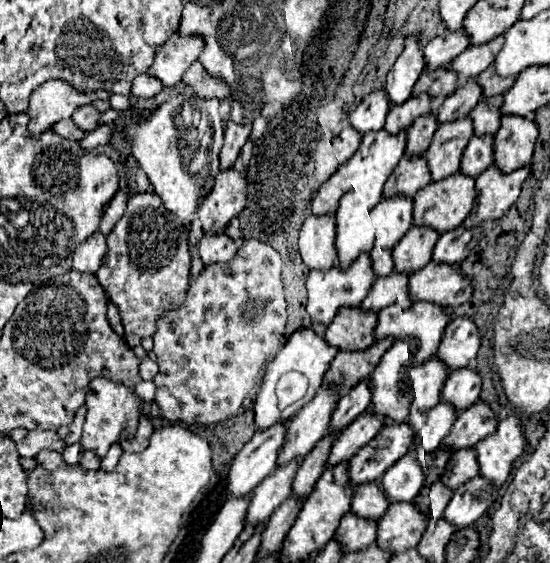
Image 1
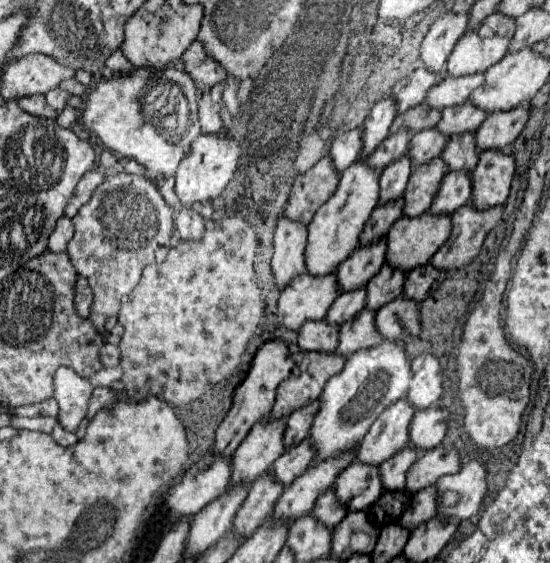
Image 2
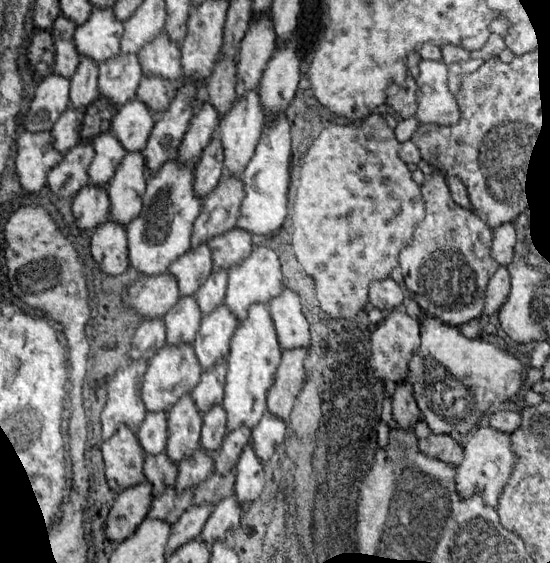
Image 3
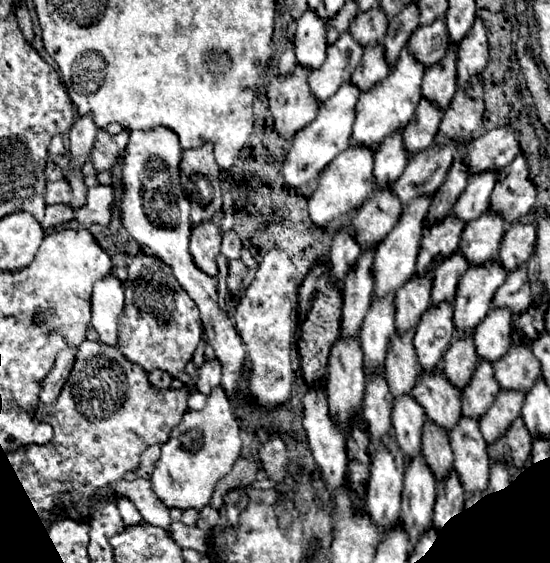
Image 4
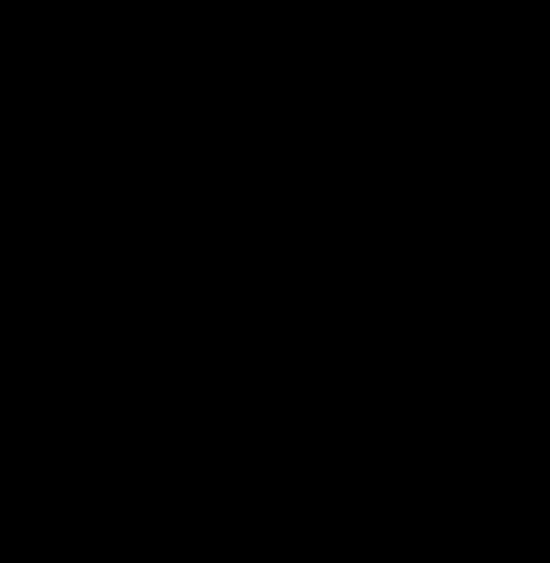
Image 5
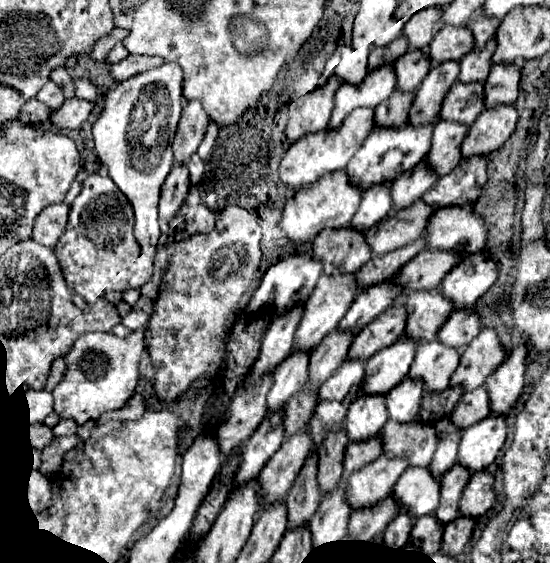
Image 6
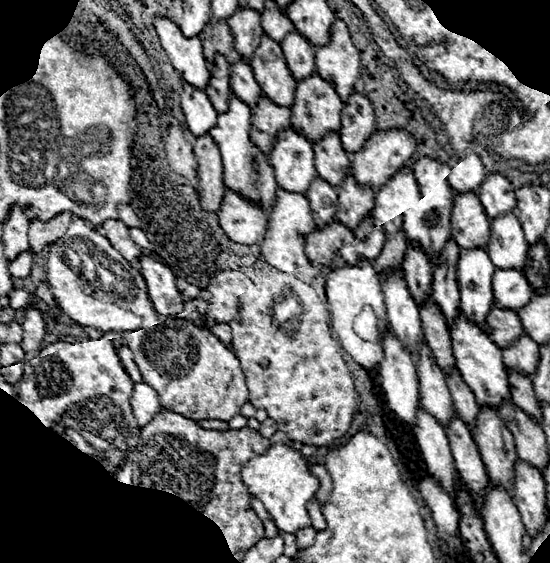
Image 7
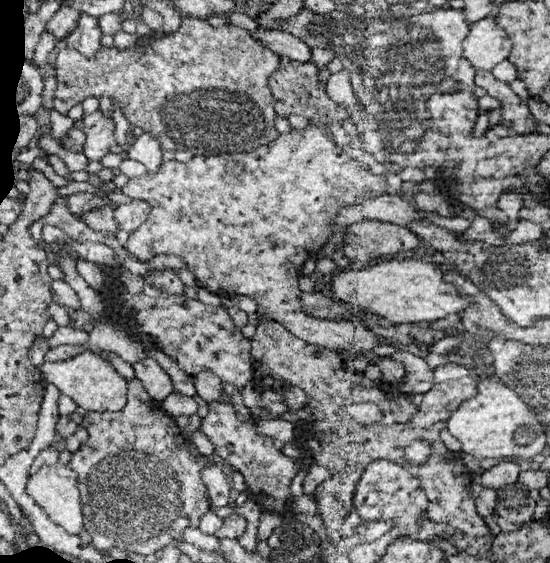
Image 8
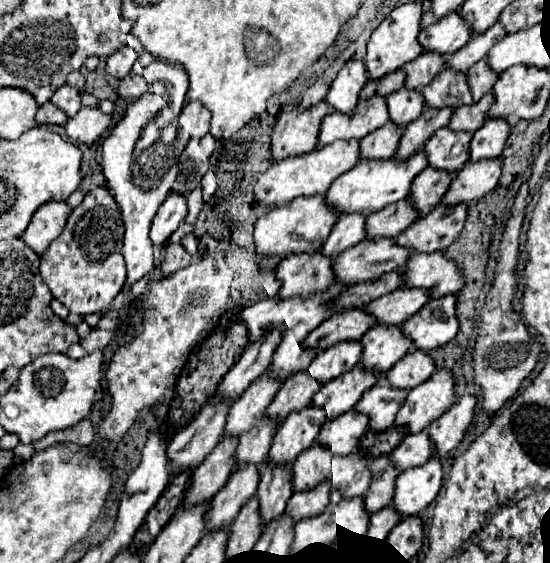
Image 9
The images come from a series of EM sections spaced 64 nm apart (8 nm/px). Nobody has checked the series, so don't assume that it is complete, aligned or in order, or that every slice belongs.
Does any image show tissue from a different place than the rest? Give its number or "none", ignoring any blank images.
8

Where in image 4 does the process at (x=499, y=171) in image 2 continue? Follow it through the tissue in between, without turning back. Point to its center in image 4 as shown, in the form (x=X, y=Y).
(x=463, y=11)

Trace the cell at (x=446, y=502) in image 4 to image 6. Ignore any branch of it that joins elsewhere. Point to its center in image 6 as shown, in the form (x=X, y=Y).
(x=291, y=560)

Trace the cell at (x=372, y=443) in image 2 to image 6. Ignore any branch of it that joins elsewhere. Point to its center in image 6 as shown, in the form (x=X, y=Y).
(x=428, y=310)

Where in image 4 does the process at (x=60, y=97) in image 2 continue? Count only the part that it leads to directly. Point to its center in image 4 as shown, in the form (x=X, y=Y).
(x=57, y=193)

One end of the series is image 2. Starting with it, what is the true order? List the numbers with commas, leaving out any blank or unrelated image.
2, 3, 1, 7, 6, 9, 4

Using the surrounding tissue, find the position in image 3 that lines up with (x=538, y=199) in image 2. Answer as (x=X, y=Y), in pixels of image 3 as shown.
(x=74, y=451)

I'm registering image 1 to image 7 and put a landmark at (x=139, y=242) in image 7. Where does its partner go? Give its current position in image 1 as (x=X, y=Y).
(x=242, y=166)

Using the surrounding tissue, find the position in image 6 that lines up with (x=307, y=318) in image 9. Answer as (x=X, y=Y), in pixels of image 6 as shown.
(x=353, y=285)

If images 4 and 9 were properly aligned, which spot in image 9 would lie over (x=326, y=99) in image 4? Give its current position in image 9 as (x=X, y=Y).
(x=334, y=137)

